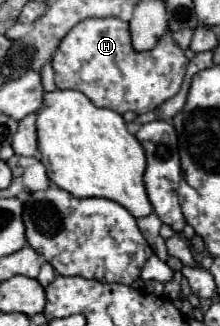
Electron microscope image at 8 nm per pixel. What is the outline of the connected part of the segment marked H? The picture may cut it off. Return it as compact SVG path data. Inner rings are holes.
M84 19L74 25L52 57L58 89L80 89L96 107L108 107L118 113L134 111L136 115L148 113L174 97L186 75L188 59L166 33L150 51L136 53L130 45L128 23L106 19Z

